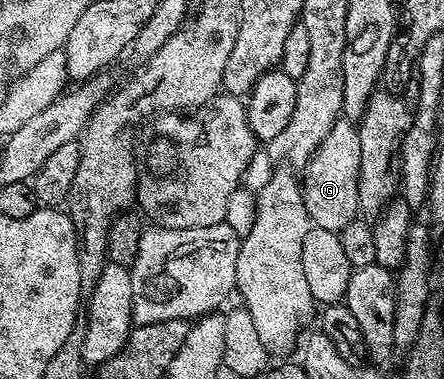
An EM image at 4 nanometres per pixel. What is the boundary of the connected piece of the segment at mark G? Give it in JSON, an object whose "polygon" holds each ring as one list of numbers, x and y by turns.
{"polygon":[[340,117,329,129,329,137,317,145,311,160,302,168,301,186,307,218,314,226,340,233,360,214,359,170,361,169,361,137,352,120]]}

